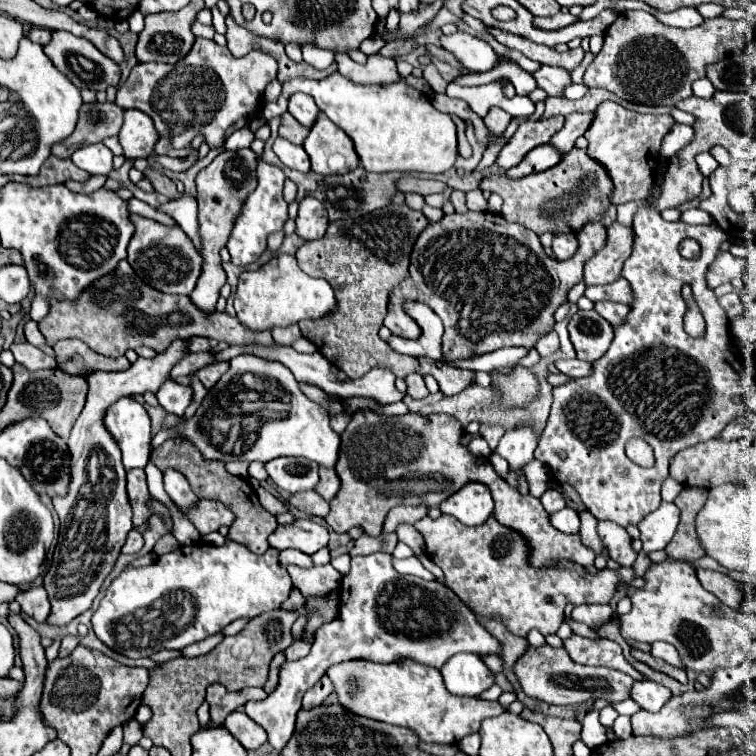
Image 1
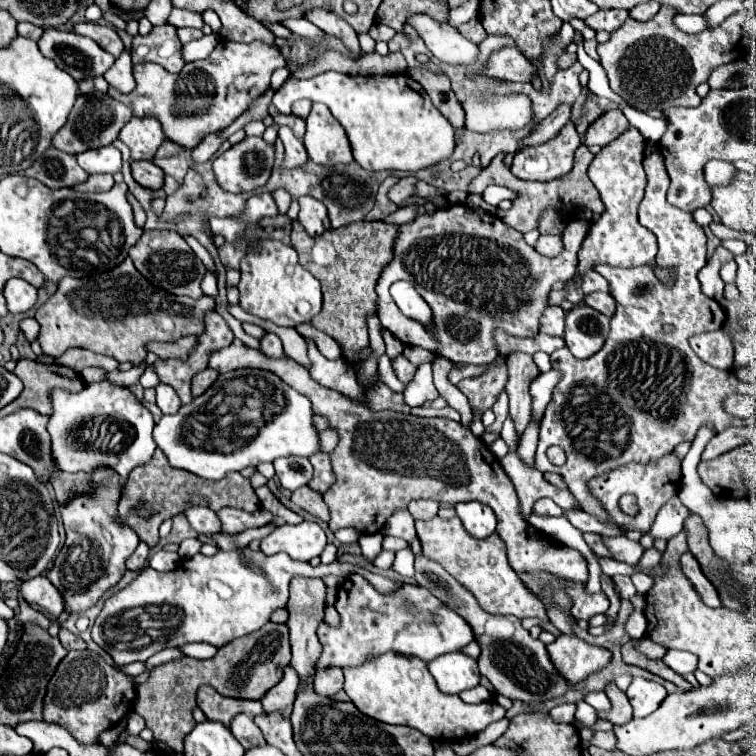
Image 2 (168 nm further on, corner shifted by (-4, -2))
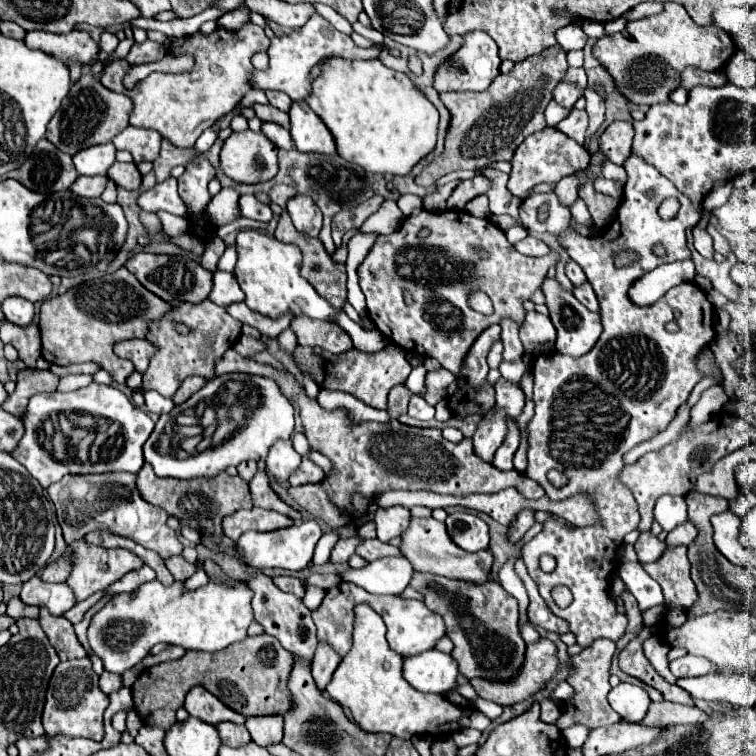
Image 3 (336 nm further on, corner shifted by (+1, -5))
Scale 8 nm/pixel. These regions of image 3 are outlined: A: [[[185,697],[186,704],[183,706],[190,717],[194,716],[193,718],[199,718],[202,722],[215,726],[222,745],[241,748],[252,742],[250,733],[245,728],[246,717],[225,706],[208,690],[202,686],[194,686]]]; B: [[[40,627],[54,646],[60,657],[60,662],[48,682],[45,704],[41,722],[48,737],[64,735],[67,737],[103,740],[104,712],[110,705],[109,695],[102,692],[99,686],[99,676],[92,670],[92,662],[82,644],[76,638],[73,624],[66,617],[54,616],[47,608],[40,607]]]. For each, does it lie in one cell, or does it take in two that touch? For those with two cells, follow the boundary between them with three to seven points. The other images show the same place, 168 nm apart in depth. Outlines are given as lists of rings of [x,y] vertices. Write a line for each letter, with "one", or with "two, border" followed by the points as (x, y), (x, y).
A: two, border (244, 725), (225, 720), (215, 727)
B: two, border (87, 655), (73, 658), (60, 661)

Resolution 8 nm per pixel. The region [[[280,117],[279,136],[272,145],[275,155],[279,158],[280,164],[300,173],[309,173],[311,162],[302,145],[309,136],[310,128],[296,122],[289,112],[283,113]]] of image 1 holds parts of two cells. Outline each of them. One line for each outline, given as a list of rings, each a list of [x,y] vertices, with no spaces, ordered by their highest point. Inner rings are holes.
[[[283,113],[281,117],[281,126],[279,127],[279,136],[282,139],[294,143],[295,145],[303,145],[307,136],[309,136],[310,128],[301,125],[296,122],[296,119],[292,118],[291,113]]]
[[[278,137],[273,143],[272,149],[280,160],[280,164],[286,165],[290,169],[296,169],[300,173],[309,173],[311,171],[311,162],[309,155],[301,145],[295,145]]]

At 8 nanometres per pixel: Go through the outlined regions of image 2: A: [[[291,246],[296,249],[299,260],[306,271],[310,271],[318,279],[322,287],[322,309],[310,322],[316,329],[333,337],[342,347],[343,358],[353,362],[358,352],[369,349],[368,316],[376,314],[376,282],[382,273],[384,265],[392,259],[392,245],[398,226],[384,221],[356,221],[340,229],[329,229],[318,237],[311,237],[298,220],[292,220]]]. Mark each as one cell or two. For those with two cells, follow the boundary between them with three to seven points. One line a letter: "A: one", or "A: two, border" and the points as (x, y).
A: one

